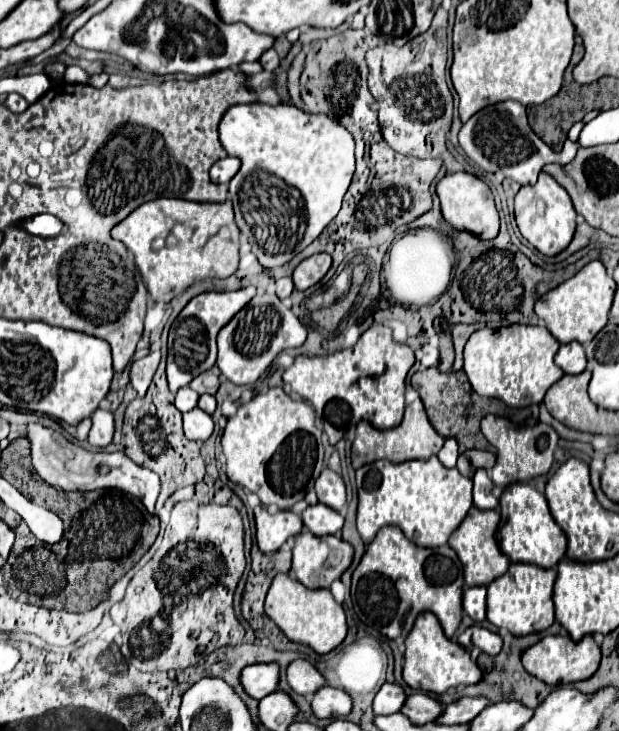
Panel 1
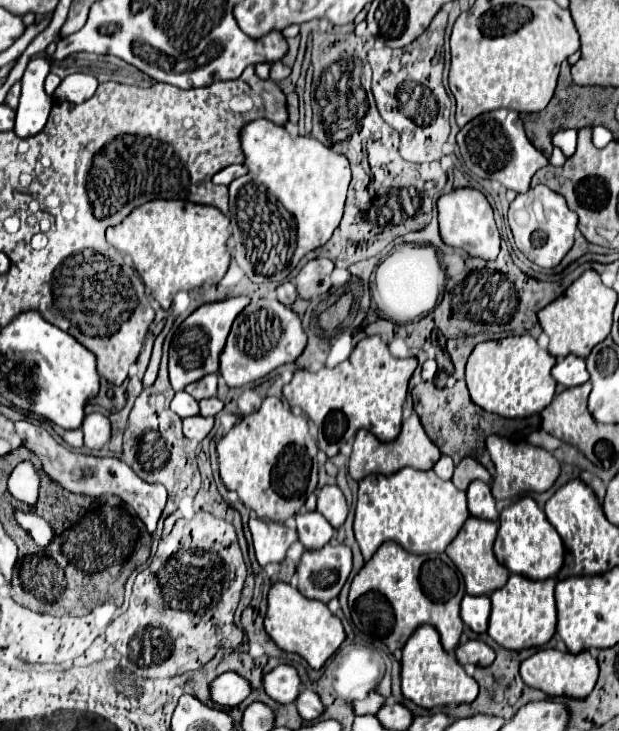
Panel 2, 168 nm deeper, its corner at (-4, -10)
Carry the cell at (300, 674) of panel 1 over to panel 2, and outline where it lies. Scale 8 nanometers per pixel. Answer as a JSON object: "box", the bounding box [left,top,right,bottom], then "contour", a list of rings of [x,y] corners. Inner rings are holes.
{"box":[263,663,303,703],"contour":[[[283,663],[275,667],[271,673],[267,673],[263,677],[263,683],[265,683],[267,695],[279,703],[295,703],[295,699],[299,697],[299,691],[303,689],[297,669],[289,663]]]}

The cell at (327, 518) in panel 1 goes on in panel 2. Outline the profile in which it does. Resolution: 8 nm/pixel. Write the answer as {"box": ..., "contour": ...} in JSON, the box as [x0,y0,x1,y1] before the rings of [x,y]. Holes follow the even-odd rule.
{"box":[295,511,335,549],"contour":[[[319,511],[299,513],[295,519],[299,541],[305,545],[305,549],[321,549],[335,537],[335,529],[323,515],[319,515]]]}

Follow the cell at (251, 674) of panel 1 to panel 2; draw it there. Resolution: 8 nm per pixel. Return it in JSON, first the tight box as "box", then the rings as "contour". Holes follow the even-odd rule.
{"box":[211,673,251,705],"contour":[[[223,673],[211,683],[211,697],[219,705],[239,705],[251,695],[251,683],[235,673]]]}

